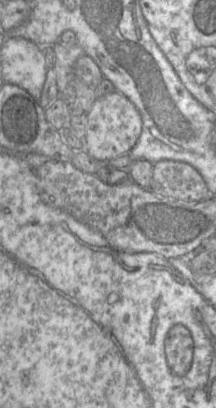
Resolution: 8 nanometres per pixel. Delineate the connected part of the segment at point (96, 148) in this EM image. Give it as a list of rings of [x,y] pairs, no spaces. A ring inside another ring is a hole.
[[[113,92],[98,98],[87,113],[85,150],[93,158],[108,162],[128,154],[134,147],[142,131],[142,118],[135,105],[120,92]]]

